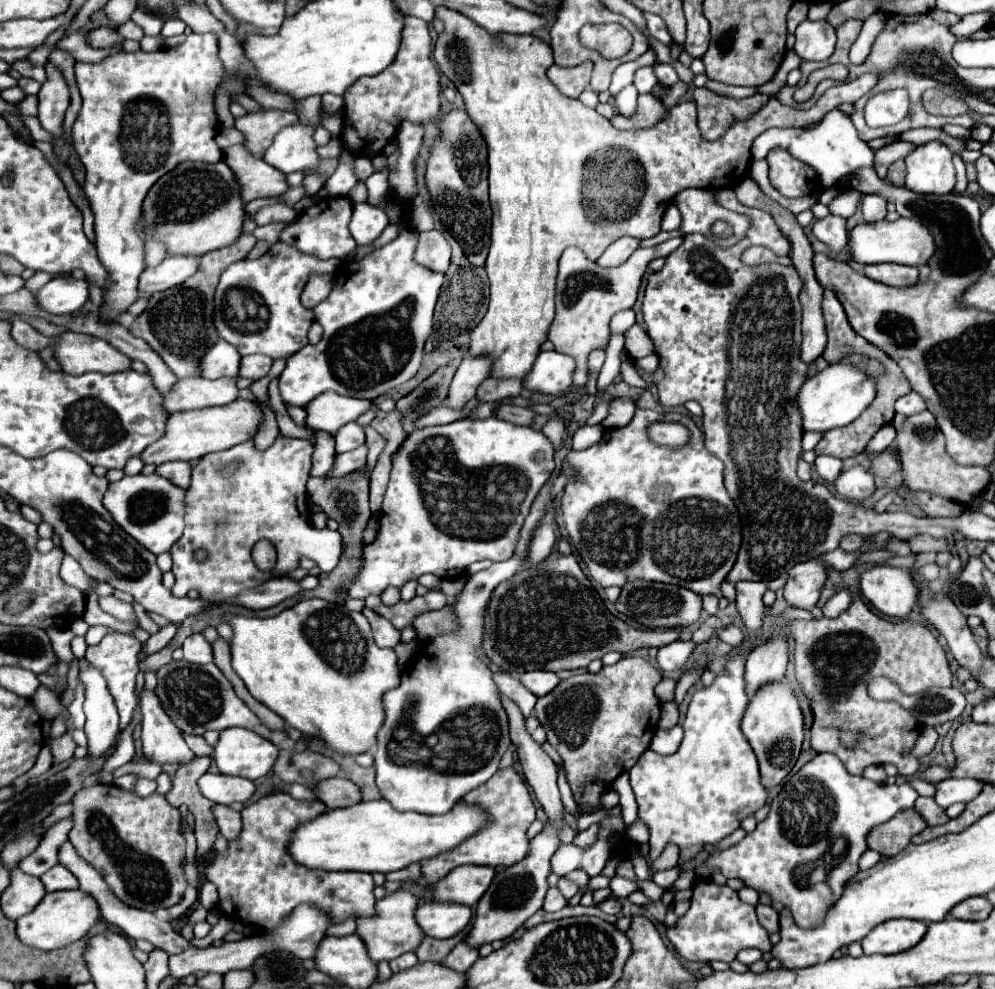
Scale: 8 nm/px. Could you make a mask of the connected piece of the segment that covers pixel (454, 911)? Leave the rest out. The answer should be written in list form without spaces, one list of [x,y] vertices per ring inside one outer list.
[[[422,903],[416,911],[418,925],[426,935],[436,939],[448,939],[458,935],[470,923],[472,911],[466,905],[454,903]]]

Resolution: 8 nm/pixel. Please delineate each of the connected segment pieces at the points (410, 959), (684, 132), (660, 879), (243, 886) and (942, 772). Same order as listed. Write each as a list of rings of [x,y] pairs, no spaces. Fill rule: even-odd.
[[[404,953],[404,955],[396,957],[396,959],[392,959],[390,967],[392,967],[394,973],[398,973],[398,971],[406,971],[406,969],[414,967],[416,963],[418,963],[418,957],[414,953]]]
[[[438,7],[436,9],[436,17],[444,23],[444,33],[438,35],[438,41],[434,45],[434,59],[440,67],[440,71],[456,85],[456,89],[460,91],[460,95],[464,97],[464,103],[466,103],[466,111],[468,115],[472,117],[472,121],[482,129],[482,135],[486,137],[486,143],[488,143],[488,165],[490,165],[490,205],[492,205],[492,245],[490,245],[490,253],[488,253],[488,259],[486,259],[486,271],[488,271],[488,279],[490,279],[490,307],[488,307],[488,313],[484,315],[484,319],[476,325],[476,329],[472,331],[472,341],[470,341],[470,347],[468,347],[468,353],[472,357],[490,357],[492,359],[492,369],[490,369],[490,375],[488,377],[496,377],[496,379],[524,379],[526,373],[532,369],[538,353],[540,353],[540,345],[548,339],[548,329],[550,329],[550,323],[554,319],[554,287],[556,287],[556,275],[558,275],[558,259],[562,255],[562,251],[570,245],[574,247],[580,247],[586,257],[590,261],[596,261],[610,243],[614,243],[616,239],[624,237],[624,235],[630,235],[630,237],[636,237],[636,239],[650,239],[654,235],[660,233],[660,219],[668,207],[668,203],[672,203],[675,195],[682,189],[688,189],[688,187],[708,187],[708,189],[722,189],[722,187],[734,187],[736,183],[740,183],[746,175],[748,175],[748,167],[750,167],[750,147],[752,147],[752,141],[764,133],[766,129],[772,129],[772,127],[806,127],[810,123],[816,123],[820,121],[828,111],[836,109],[838,105],[842,103],[856,103],[862,95],[866,95],[882,77],[882,73],[866,73],[866,75],[860,75],[852,81],[846,81],[846,83],[840,83],[836,87],[830,87],[818,101],[812,109],[808,111],[800,111],[800,109],[792,109],[788,105],[782,105],[776,97],[772,97],[766,107],[762,107],[756,115],[752,115],[748,121],[740,121],[740,123],[734,123],[728,133],[724,137],[720,137],[718,141],[706,141],[702,139],[700,135],[700,129],[696,125],[696,105],[692,101],[688,103],[678,103],[676,107],[672,107],[668,111],[668,117],[664,121],[660,121],[656,127],[652,129],[640,129],[640,131],[622,131],[622,129],[616,129],[612,127],[612,123],[602,117],[596,109],[590,109],[590,107],[584,107],[578,99],[570,99],[566,95],[562,95],[556,85],[546,77],[546,71],[548,67],[554,63],[552,61],[552,49],[540,41],[538,37],[532,37],[532,35],[508,35],[508,33],[498,33],[498,35],[490,35],[484,27],[476,25],[472,19],[460,15],[458,11],[448,11],[444,7]]]
[[[672,868],[670,870],[655,873],[653,876],[653,881],[660,887],[668,889],[674,884],[678,877],[679,872],[677,868]]]
[[[270,793],[242,809],[240,837],[228,841],[226,853],[214,853],[202,867],[202,875],[218,887],[218,909],[224,917],[262,927],[262,931],[272,931],[302,903],[316,905],[330,917],[330,923],[376,915],[374,881],[370,873],[306,869],[290,857],[288,843],[292,831],[324,811],[326,805],[322,801],[300,801],[288,793]]]
[[[928,767],[922,777],[928,781],[928,783],[938,783],[942,779],[946,779],[946,769],[944,767]]]

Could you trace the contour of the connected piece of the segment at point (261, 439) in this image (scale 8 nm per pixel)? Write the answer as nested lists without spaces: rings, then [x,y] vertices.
[[[266,409],[266,419],[264,425],[260,427],[260,431],[254,437],[254,445],[258,445],[258,449],[266,449],[274,443],[274,439],[280,435],[280,429],[276,425],[276,417],[270,409]]]

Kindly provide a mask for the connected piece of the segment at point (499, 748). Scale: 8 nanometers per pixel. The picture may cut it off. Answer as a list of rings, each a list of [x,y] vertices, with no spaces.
[[[510,557],[508,561],[502,561],[502,563],[492,563],[490,569],[486,571],[478,571],[474,575],[470,575],[470,579],[466,581],[464,589],[460,591],[460,595],[454,599],[452,603],[452,609],[454,609],[454,615],[456,615],[456,623],[460,625],[458,631],[452,631],[452,633],[442,633],[438,635],[436,639],[428,641],[418,657],[414,659],[414,663],[410,665],[410,669],[406,669],[402,673],[402,681],[398,687],[386,691],[384,695],[384,711],[386,711],[386,719],[384,719],[384,725],[380,727],[378,731],[378,737],[376,737],[376,753],[374,753],[374,767],[376,767],[376,785],[378,789],[382,791],[382,797],[388,799],[398,811],[416,811],[416,813],[426,813],[426,815],[444,815],[448,813],[466,793],[470,793],[472,789],[480,787],[482,783],[486,783],[496,771],[498,771],[498,765],[500,765],[500,759],[502,755],[508,751],[510,747],[510,731],[508,731],[508,715],[500,703],[500,691],[492,679],[492,671],[488,669],[488,665],[478,657],[478,651],[482,651],[482,637],[484,637],[484,613],[486,613],[486,607],[488,607],[488,601],[490,601],[490,595],[492,591],[502,583],[502,581],[508,581],[512,575],[516,575],[524,565],[524,557]]]

